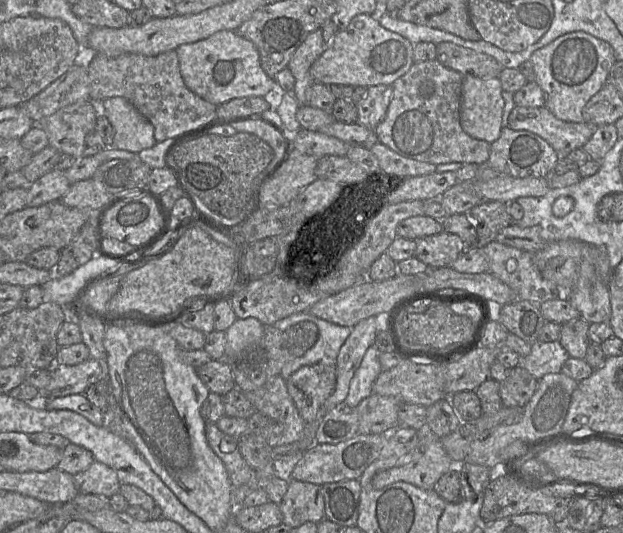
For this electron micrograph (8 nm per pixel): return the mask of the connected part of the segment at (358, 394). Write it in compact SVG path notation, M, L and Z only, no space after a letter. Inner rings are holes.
M372 345L366 351L359 368L354 373L345 403L357 407L365 398L373 394L373 384L383 368L379 362L380 351Z

